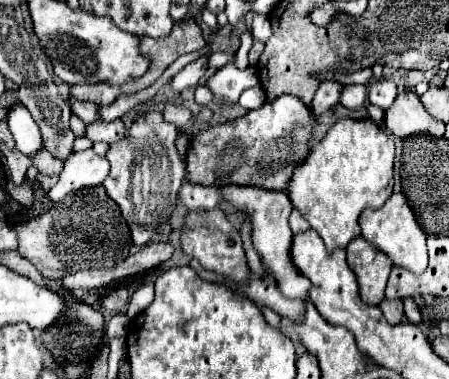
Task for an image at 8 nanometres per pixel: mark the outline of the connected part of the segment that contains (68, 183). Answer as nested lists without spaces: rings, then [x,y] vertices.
[[[93,150],[75,152],[63,166],[63,174],[59,182],[49,190],[49,198],[53,204],[59,204],[63,196],[81,188],[95,188],[105,182],[109,176],[109,162],[99,158]]]

